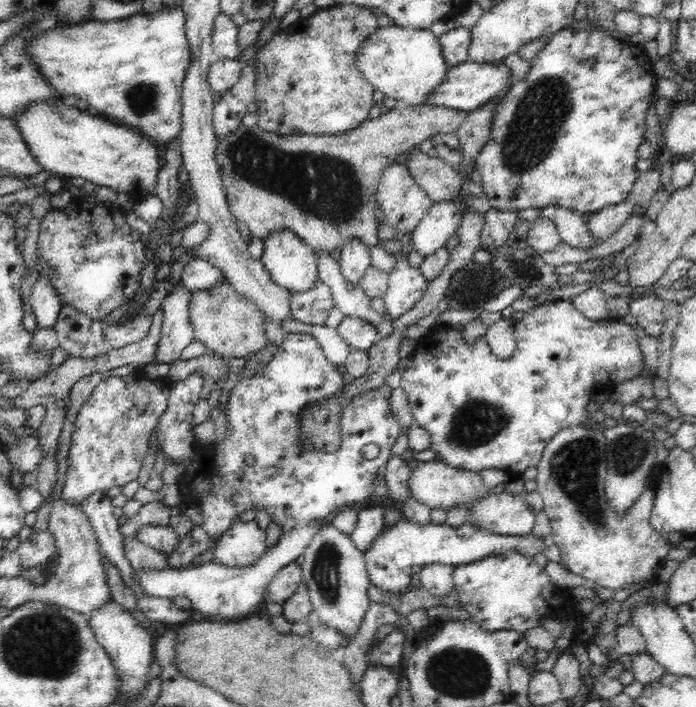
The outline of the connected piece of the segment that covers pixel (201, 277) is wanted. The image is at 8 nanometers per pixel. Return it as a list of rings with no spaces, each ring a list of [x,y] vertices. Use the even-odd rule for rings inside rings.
[[[194,257],[183,268],[180,286],[190,291],[208,290],[225,280],[225,274],[213,264]]]

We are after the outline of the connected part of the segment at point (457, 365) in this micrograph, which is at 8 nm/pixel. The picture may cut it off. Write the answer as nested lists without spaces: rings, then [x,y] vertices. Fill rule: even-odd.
[[[570,299],[564,300],[564,302],[558,302],[553,301],[551,303],[545,303],[543,305],[540,305],[539,307],[536,307],[532,311],[528,312],[522,320],[515,321],[515,339],[517,342],[517,347],[515,348],[515,351],[512,353],[512,356],[510,358],[505,358],[504,360],[496,358],[494,354],[492,354],[490,345],[488,342],[486,342],[485,336],[482,336],[478,342],[474,342],[474,344],[468,344],[465,340],[463,340],[463,328],[464,326],[459,327],[448,327],[448,326],[441,326],[441,327],[434,327],[432,330],[428,332],[427,335],[423,336],[417,341],[417,345],[415,346],[415,349],[410,354],[409,363],[408,365],[403,368],[403,374],[401,377],[401,386],[402,390],[406,393],[406,398],[408,399],[408,402],[410,403],[410,406],[412,407],[412,414],[414,417],[414,422],[421,426],[422,428],[425,428],[426,431],[428,431],[428,434],[430,435],[430,448],[432,450],[435,450],[437,457],[434,459],[434,461],[442,461],[446,464],[449,464],[450,466],[465,470],[465,471],[472,471],[472,472],[479,472],[480,470],[486,470],[486,468],[497,468],[498,470],[504,470],[509,473],[509,475],[518,476],[521,475],[526,468],[530,468],[530,466],[537,466],[537,464],[540,462],[540,459],[542,458],[542,453],[544,450],[544,447],[546,444],[549,443],[549,440],[553,438],[554,435],[558,434],[562,429],[565,429],[566,427],[588,427],[588,429],[593,429],[588,425],[588,420],[590,420],[590,412],[586,411],[586,405],[590,402],[589,400],[589,394],[594,390],[594,388],[601,386],[604,389],[608,389],[611,385],[618,384],[619,382],[622,382],[624,380],[632,380],[632,378],[636,378],[636,376],[640,376],[640,373],[645,369],[644,366],[644,353],[642,353],[642,347],[640,347],[640,343],[638,342],[638,335],[636,334],[636,329],[632,328],[632,326],[628,326],[628,324],[624,324],[623,321],[620,319],[615,318],[609,318],[609,319],[601,319],[592,321],[586,316],[582,315],[581,312],[578,312],[576,308],[574,308],[574,305],[570,302]]]

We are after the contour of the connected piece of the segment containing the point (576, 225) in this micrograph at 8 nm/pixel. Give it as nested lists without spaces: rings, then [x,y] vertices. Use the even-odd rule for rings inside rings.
[[[552,205],[541,209],[540,215],[557,226],[562,243],[583,250],[590,250],[598,244],[594,235],[586,227],[586,217],[580,213]]]

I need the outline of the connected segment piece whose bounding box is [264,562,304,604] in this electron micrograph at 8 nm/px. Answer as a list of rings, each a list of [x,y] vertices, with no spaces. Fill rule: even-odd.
[[[298,563],[287,564],[270,582],[268,590],[264,594],[265,600],[276,604],[285,603],[298,590],[298,586],[304,583],[302,576],[302,568]]]

